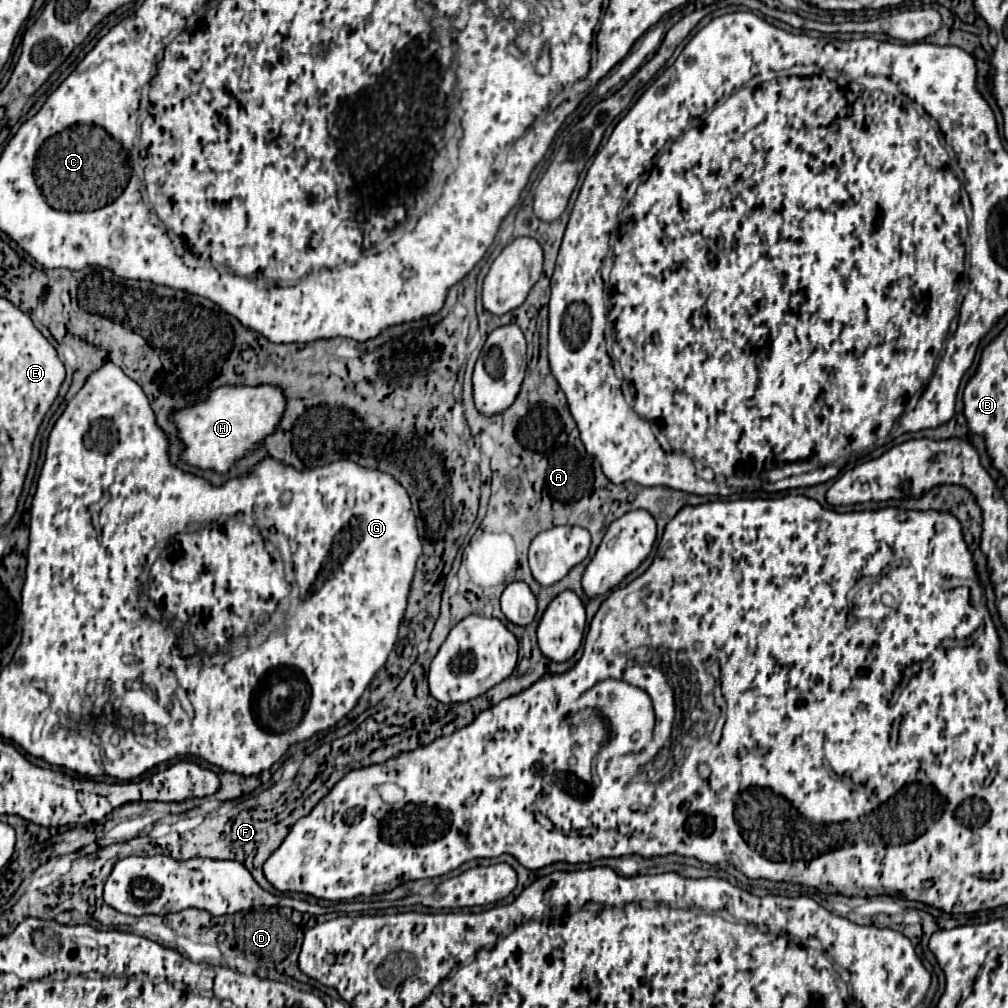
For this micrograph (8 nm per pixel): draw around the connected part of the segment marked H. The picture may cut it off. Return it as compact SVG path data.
M224 386L210 392L206 402L172 414L180 430L180 438L186 444L182 460L198 468L226 472L238 458L256 448L266 434L274 432L284 408L286 398L282 398L282 390L278 390L278 386Z

